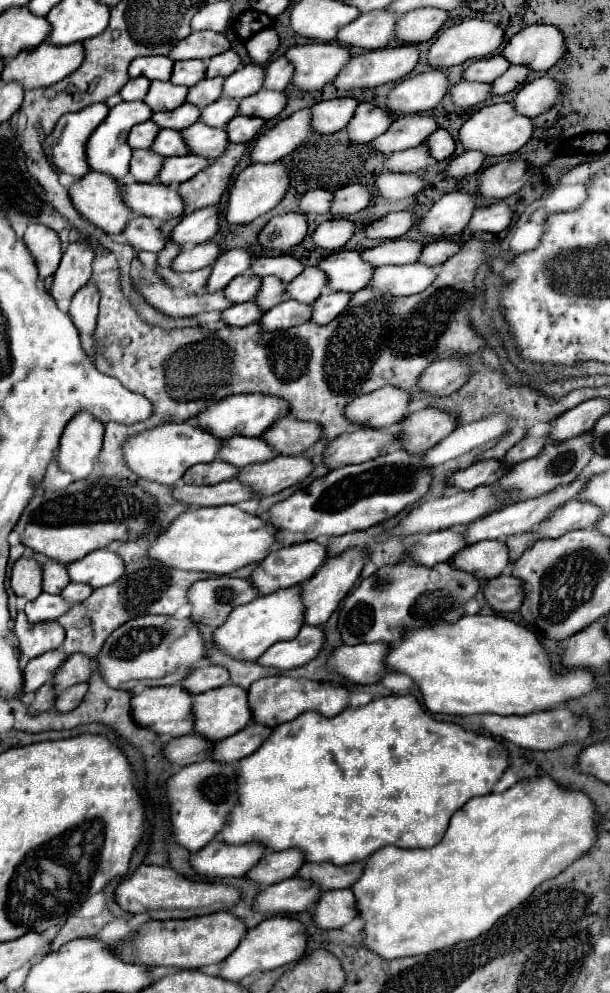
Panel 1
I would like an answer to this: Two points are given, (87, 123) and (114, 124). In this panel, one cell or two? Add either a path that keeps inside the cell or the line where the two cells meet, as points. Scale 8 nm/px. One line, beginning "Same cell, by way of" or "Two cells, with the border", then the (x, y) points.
Two cells, with the border (92, 170), (87, 161), (87, 143), (91, 135), (93, 135), (93, 131), (107, 118), (109, 109)

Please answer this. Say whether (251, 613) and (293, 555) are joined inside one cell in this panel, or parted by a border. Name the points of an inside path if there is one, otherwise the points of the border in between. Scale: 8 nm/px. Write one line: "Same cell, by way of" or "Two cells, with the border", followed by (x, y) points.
Two cells, with the border (259, 596), (268, 595), (269, 593), (274, 593), (279, 589), (294, 587), (295, 585), (302, 584)

